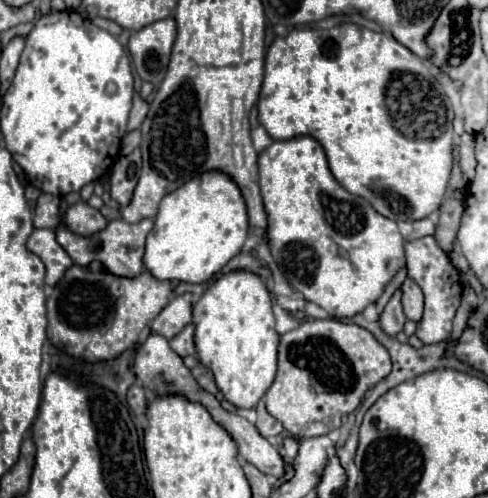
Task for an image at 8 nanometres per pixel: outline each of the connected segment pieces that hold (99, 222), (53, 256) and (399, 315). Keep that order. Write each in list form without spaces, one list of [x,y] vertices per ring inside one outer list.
[[[78,202],[68,208],[66,224],[68,224],[68,230],[78,236],[92,236],[94,232],[104,230],[108,222],[100,214],[100,210],[88,206],[86,202]]]
[[[34,228],[26,246],[44,262],[46,284],[50,286],[54,286],[64,276],[64,270],[68,270],[68,266],[74,264],[66,250],[56,242],[56,232],[50,228]]]
[[[396,288],[394,296],[390,298],[390,302],[386,304],[382,316],[380,316],[380,328],[388,334],[388,336],[396,336],[398,332],[402,332],[402,326],[406,322],[406,316],[402,312],[402,288]]]

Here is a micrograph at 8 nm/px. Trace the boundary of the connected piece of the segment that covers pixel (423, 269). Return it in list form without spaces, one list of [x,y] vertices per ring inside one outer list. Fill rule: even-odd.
[[[430,236],[406,242],[406,262],[408,262],[406,264],[408,278],[412,278],[422,288],[424,298],[426,298],[424,318],[418,322],[416,336],[424,344],[444,342],[450,336],[450,332],[452,332],[452,318],[454,318],[454,314],[456,314],[456,310],[460,306],[462,278],[456,272],[456,268],[452,266],[448,254],[444,250],[440,250],[440,246],[436,244],[436,240],[430,238]]]

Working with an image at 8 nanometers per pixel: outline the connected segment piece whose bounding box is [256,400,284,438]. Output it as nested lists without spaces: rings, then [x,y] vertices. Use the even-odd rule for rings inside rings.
[[[260,400],[260,402],[258,402],[256,412],[258,412],[256,428],[260,430],[260,434],[262,434],[262,436],[266,436],[266,438],[278,438],[278,436],[284,432],[282,424],[266,412],[266,408],[264,408],[264,400]]]

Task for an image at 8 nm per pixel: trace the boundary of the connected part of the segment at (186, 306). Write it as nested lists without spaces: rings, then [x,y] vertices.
[[[180,294],[168,302],[168,306],[152,320],[154,334],[172,340],[186,324],[192,322],[192,294]]]

